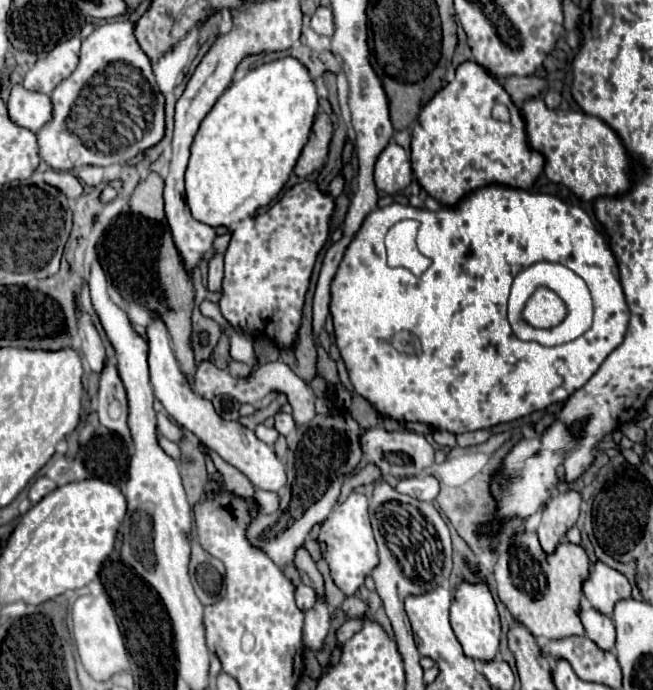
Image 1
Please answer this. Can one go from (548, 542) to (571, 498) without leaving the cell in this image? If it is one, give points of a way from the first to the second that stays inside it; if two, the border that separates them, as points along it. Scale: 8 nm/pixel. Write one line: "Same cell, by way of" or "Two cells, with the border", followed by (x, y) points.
Same cell, by way of (550, 535)

